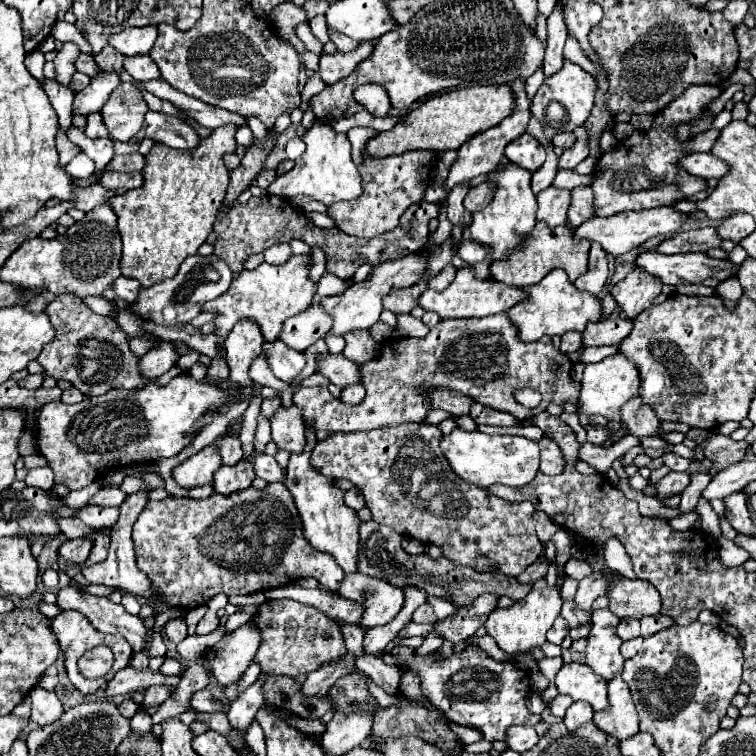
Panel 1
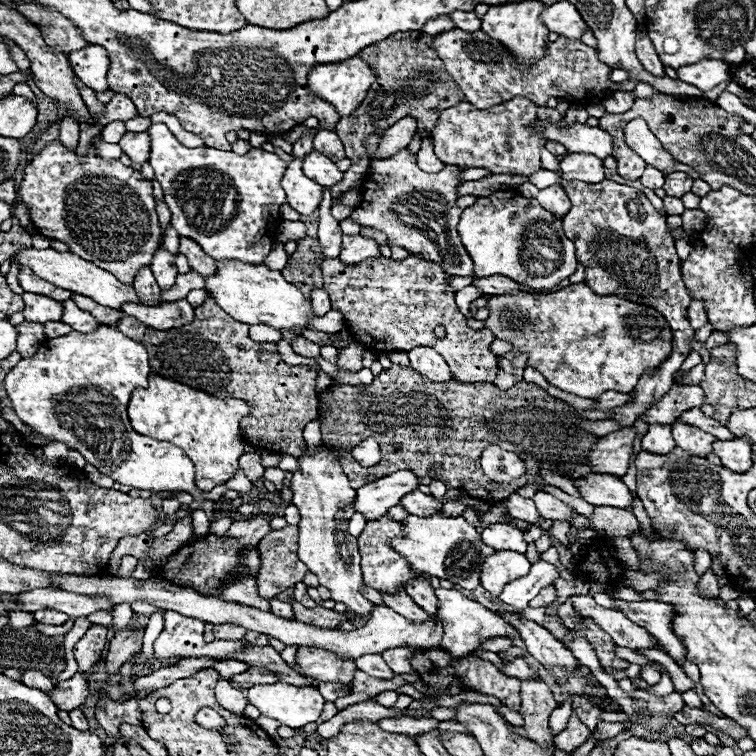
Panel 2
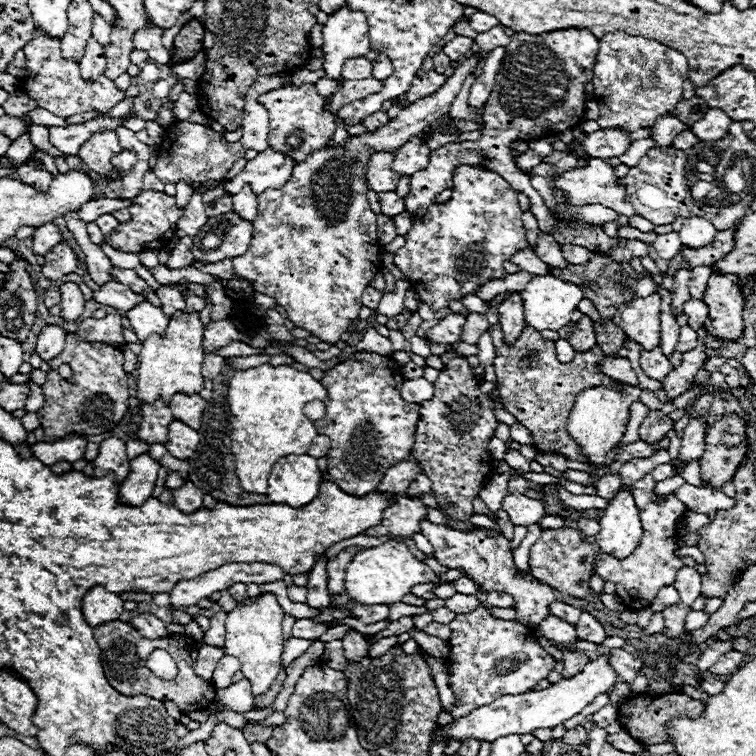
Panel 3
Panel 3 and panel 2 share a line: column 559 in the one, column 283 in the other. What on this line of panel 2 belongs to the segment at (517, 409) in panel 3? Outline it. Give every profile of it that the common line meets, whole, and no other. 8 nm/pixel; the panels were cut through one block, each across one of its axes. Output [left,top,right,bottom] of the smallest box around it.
[116,296,318,458]

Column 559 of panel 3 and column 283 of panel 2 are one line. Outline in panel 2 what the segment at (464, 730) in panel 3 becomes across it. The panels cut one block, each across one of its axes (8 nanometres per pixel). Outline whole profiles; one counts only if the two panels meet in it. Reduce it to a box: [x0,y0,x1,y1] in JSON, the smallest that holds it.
[248,682,324,728]

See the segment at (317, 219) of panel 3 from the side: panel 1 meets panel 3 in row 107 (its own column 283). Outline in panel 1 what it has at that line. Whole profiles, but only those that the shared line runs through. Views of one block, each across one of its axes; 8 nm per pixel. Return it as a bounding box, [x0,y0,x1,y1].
[270,408,306,454]

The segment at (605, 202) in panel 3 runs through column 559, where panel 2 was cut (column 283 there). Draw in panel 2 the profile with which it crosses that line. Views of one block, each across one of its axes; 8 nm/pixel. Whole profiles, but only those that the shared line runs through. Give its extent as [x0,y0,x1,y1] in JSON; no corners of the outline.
[282,158,322,216]

